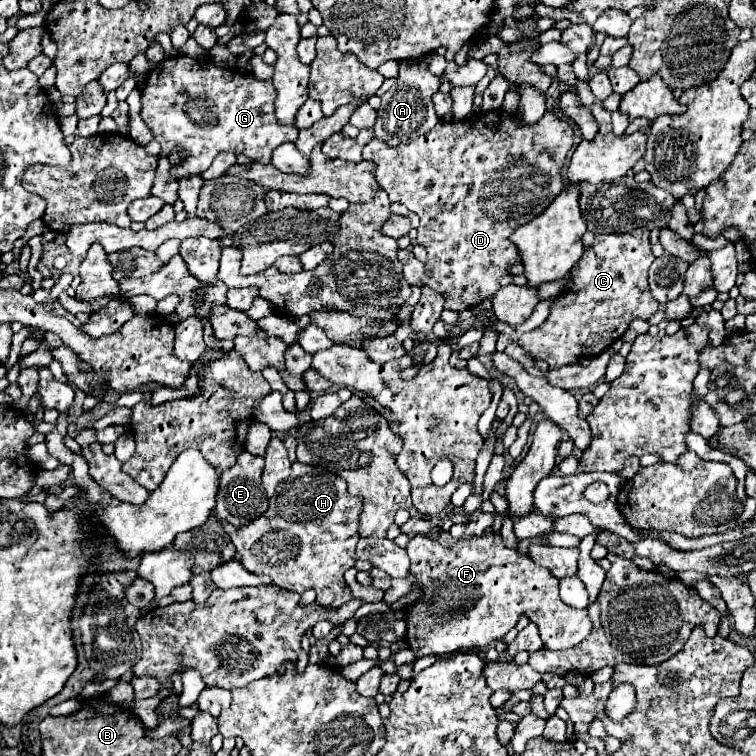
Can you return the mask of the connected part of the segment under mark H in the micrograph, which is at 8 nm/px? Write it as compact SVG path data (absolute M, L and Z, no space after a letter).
M293 462L287 482L281 482L275 490L275 496L269 498L267 512L263 512L259 518L251 520L247 526L241 528L229 524L227 532L231 536L231 542L237 548L237 556L245 570L251 570L253 574L267 574L275 586L285 590L295 590L299 594L313 588L317 592L317 604L333 610L351 600L351 592L347 590L343 574L357 560L355 546L359 540L357 516L361 512L361 500L363 498L349 496L345 482L335 474L331 474L329 470Z

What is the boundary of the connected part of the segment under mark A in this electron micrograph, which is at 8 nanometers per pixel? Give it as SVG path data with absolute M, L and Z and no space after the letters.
M421 60L417 64L401 62L397 84L381 96L377 124L373 126L375 138L383 140L387 144L399 144L399 142L409 142L409 140L417 138L419 134L423 134L425 130L433 128L439 122L439 118L433 110L433 102L431 102L431 96L437 90L439 90L439 78L427 70L425 60Z

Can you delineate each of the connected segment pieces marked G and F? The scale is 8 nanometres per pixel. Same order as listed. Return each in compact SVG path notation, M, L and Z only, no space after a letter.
M179 54L155 64L147 74L145 88L141 92L141 118L153 132L155 140L161 144L161 156L169 158L171 150L183 150L183 162L169 166L169 174L177 180L205 172L215 160L215 156L221 152L243 154L253 162L269 164L271 152L279 144L295 142L299 130L295 126L283 126L275 118L275 96L277 90L273 86L273 80L257 80L253 74L245 74L233 68L219 68L207 60Z
M488 527L483 536L469 536L469 538L463 538L463 540L459 540L459 542L455 542L451 548L445 548L445 546L441 546L437 540L427 538L427 536L413 536L413 538L409 540L409 544L407 544L407 554L409 554L409 558L411 558L411 570L409 570L407 578L403 578L403 580L391 580L391 588L385 590L383 602L395 604L397 600L401 600L403 596L407 596L409 592L421 590L421 598L419 598L417 602L413 602L413 604L407 604L405 610L403 610L403 612L405 612L405 624L407 624L405 642L407 642L407 646L413 650L415 658L421 658L421 656L425 656L425 654L447 656L447 654L453 654L453 652L461 652L461 650L463 650L463 652L465 652L465 650L481 650L481 648L485 648L485 646L489 646L489 644L501 640L501 638L517 624L517 620L519 620L521 614L525 614L531 622L535 622L535 624L539 626L541 640L543 644L545 644L547 648L551 648L551 650L565 650L565 648L571 648L571 646L579 644L583 638L587 638L587 634L591 632L591 620L589 620L589 616L587 616L587 610L577 610L577 608L571 608L571 606L567 606L567 604L561 602L561 598L559 598L559 580L557 580L555 576L551 576L551 572L545 570L545 568L527 566L527 554L521 554L519 550L509 550L509 548L505 548L503 542L501 542L501 536L499 536L499 534L493 534L492 527Z

